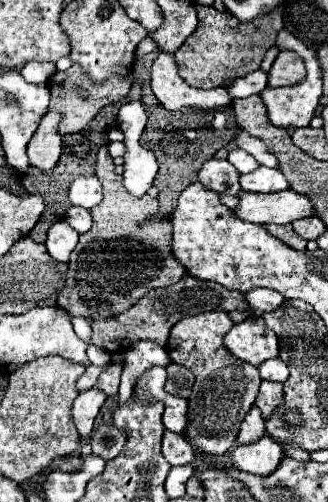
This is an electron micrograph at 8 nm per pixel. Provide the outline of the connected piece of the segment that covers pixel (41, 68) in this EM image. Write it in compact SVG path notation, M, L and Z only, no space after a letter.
M30 61L20 69L22 77L30 83L46 83L54 75L54 71L56 71L54 63L38 63L38 61Z

